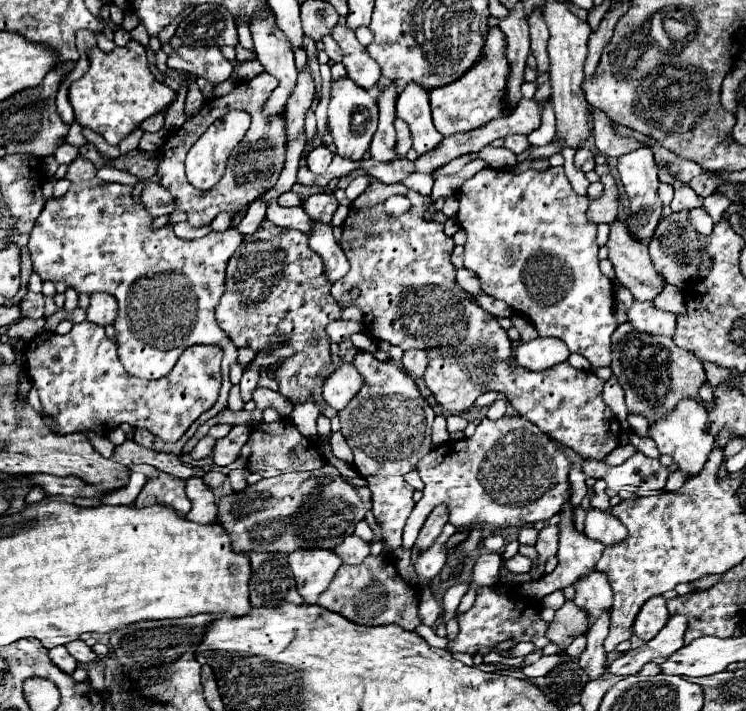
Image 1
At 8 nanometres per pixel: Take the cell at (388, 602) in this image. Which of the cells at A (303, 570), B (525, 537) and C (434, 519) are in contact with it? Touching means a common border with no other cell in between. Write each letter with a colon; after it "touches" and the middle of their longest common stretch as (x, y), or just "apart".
A: touches (329, 584)
B: apart
C: apart

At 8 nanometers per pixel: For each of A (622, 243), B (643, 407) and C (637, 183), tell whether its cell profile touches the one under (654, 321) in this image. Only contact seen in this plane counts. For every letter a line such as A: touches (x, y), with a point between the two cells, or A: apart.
A: touches (644, 300)
B: touches (647, 333)
C: apart

